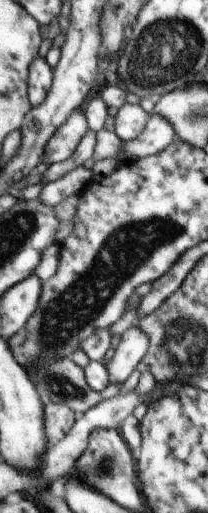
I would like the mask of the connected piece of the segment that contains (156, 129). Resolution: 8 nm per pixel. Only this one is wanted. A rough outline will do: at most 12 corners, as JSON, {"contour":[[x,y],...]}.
{"contour":[[149,114],[144,129],[120,144],[120,163],[162,152],[175,139],[164,116]]}

